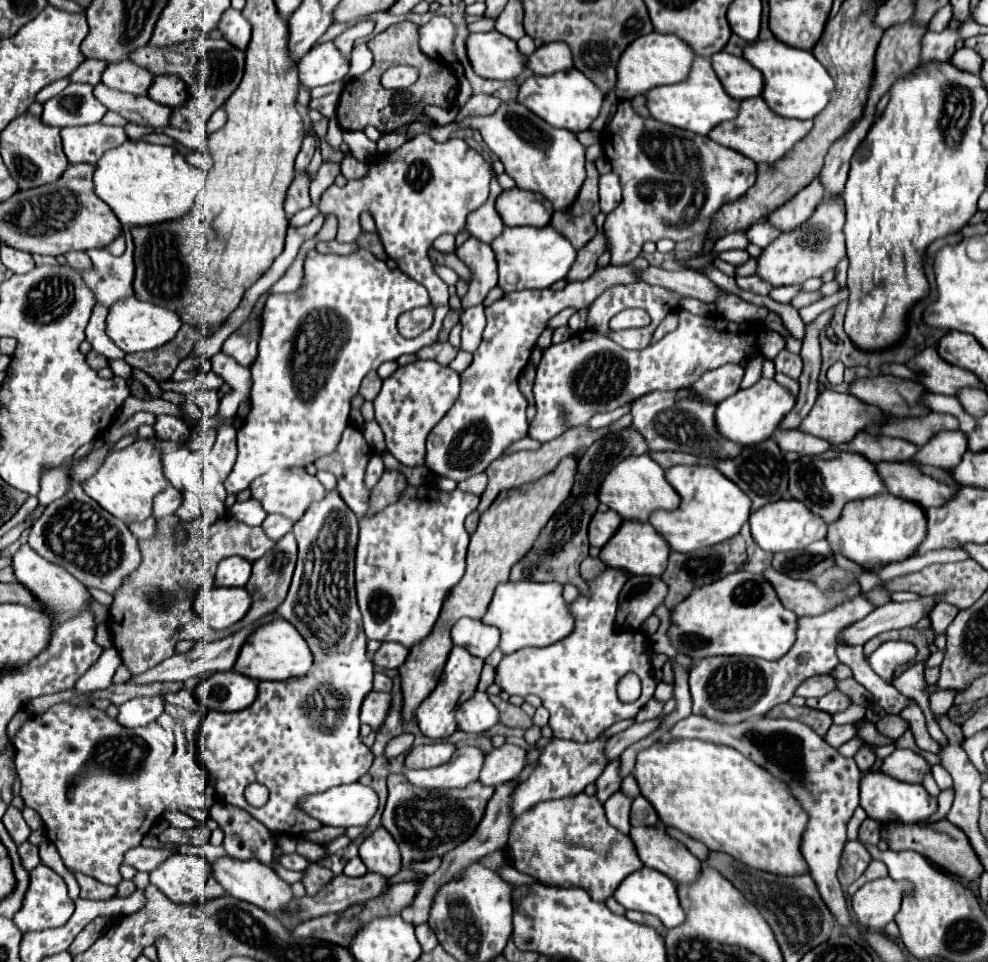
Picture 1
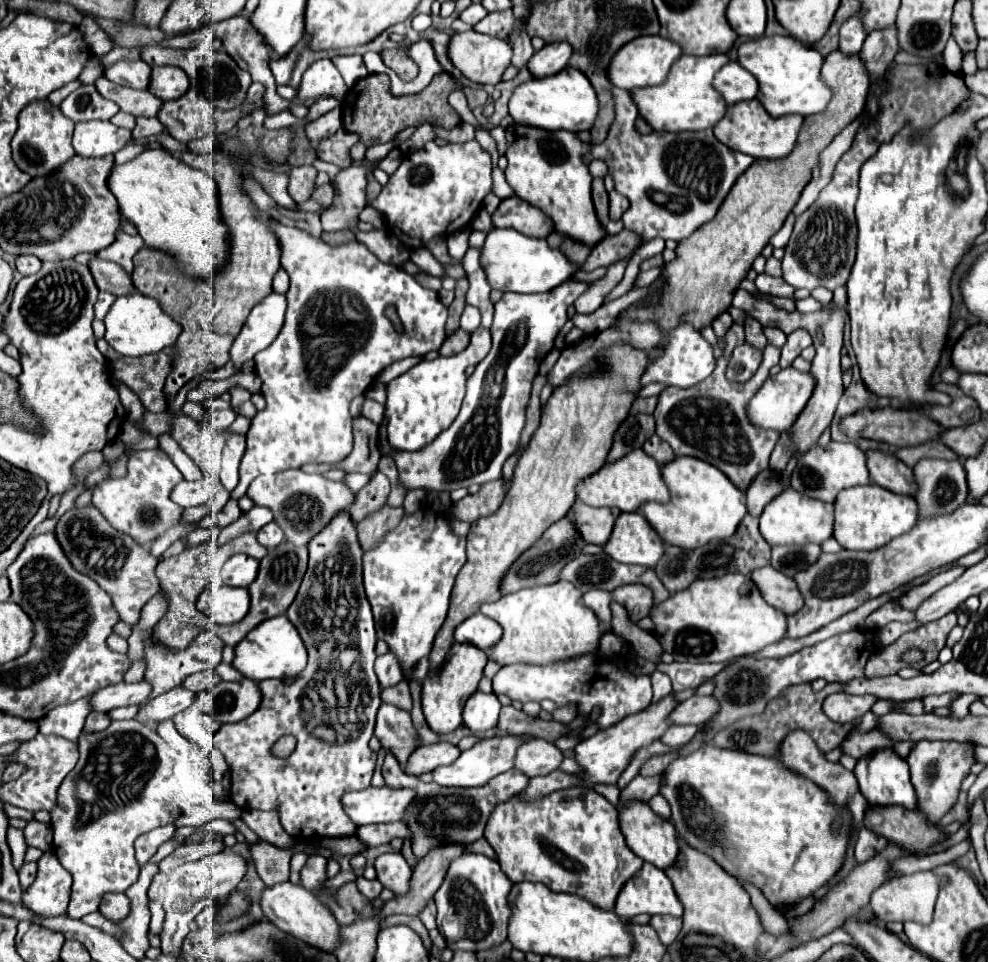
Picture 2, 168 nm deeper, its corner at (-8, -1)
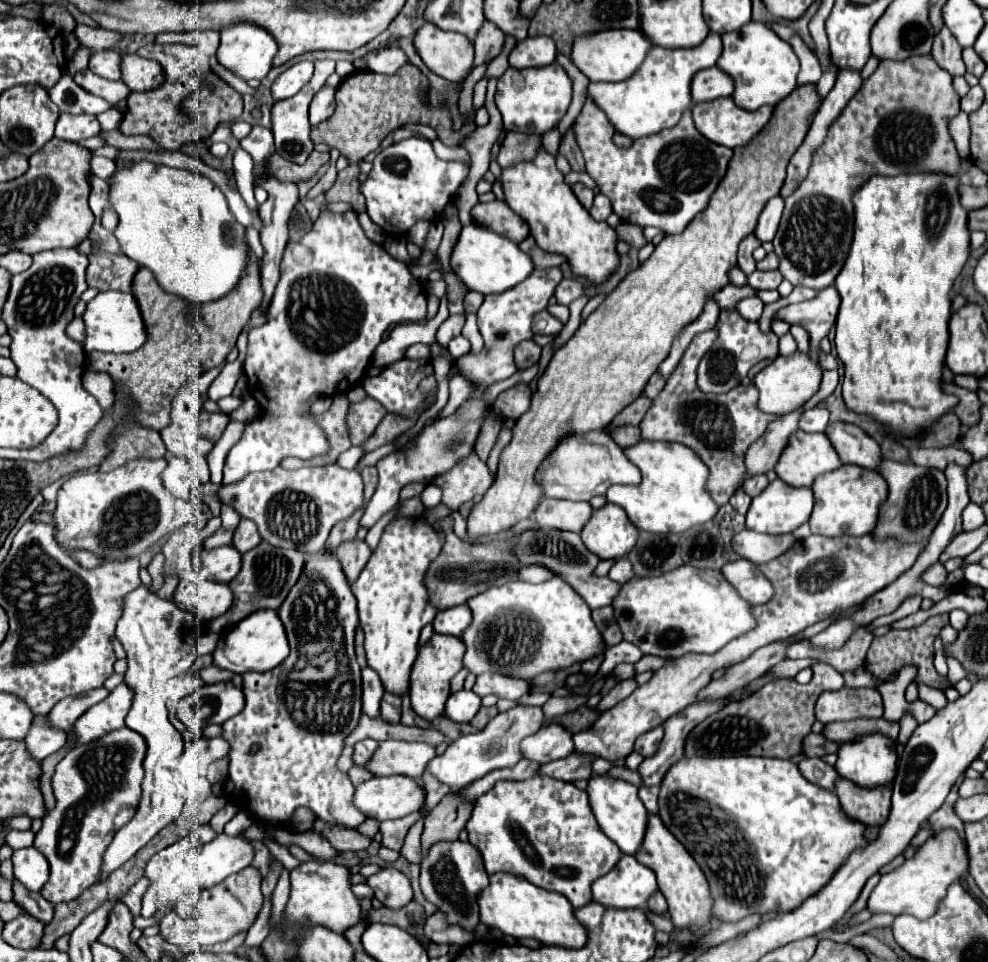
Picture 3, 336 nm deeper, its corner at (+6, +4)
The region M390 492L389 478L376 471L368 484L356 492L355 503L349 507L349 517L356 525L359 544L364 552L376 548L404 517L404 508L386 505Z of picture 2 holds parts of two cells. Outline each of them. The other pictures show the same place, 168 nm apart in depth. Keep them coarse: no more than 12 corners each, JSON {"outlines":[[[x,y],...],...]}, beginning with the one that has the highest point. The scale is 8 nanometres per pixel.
{"outlines":[[[376,471],[356,492],[349,517],[357,525],[386,505],[391,483]],[[389,505],[356,525],[364,552],[399,525],[404,508]]]}

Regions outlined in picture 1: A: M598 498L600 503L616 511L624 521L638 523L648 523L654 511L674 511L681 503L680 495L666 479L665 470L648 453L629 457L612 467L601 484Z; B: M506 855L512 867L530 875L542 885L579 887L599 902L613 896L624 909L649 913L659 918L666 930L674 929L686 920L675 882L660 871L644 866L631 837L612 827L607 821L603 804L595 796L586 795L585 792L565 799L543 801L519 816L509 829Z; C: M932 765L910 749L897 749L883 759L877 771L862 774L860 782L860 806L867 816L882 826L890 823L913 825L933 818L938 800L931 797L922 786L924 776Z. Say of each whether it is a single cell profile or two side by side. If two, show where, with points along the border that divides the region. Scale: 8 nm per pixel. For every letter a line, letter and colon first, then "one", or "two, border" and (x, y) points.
A: one
B: two, border (644, 866), (631, 872), (616, 887), (613, 895)
C: two, border (877, 770), (889, 774), (898, 780), (921, 784)

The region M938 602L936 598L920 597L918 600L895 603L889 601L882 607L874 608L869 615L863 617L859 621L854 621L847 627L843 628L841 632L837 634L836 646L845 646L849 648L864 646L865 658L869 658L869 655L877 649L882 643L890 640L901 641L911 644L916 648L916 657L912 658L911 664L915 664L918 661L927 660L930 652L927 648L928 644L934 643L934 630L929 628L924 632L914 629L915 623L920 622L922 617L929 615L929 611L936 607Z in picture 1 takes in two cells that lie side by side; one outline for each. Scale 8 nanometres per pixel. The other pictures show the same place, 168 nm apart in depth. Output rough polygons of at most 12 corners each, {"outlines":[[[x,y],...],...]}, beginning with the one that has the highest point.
{"outlines":[[[920,597],[889,601],[837,634],[836,646],[864,646],[883,632],[912,627],[937,605]],[[914,629],[883,632],[864,645],[865,658],[890,640],[911,644],[916,657],[911,664],[927,660],[928,644],[934,643],[934,630]]]}

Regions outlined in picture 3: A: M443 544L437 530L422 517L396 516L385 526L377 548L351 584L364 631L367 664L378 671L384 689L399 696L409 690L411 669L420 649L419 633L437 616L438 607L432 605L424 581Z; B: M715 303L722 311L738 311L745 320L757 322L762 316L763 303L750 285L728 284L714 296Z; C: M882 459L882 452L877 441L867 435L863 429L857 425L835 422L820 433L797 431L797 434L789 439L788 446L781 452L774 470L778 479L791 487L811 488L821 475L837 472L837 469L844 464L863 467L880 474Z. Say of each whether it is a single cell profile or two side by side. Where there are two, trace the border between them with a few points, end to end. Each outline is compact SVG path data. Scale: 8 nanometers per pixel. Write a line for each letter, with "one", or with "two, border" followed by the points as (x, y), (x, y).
A: one
B: two, border (757, 296), (745, 296), (736, 305), (736, 310)
C: two, border (824, 431), (836, 454), (844, 463)

